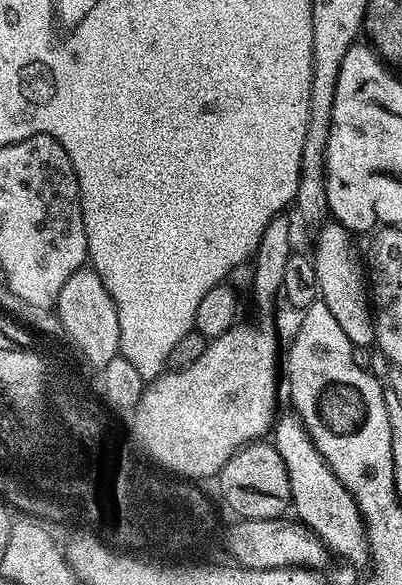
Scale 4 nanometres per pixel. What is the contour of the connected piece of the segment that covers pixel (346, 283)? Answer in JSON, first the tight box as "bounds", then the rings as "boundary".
{"bounds":[311,222,374,346],"boundary":[[[326,222],[316,229],[317,245],[311,251],[311,259],[315,266],[317,275],[317,291],[320,299],[324,300],[327,310],[335,314],[335,322],[343,326],[343,334],[354,346],[369,346],[374,343],[373,335],[373,309],[371,307],[371,292],[367,287],[367,272],[363,267],[363,256],[357,253],[357,248],[353,245],[354,237],[341,224],[336,222]]]}

